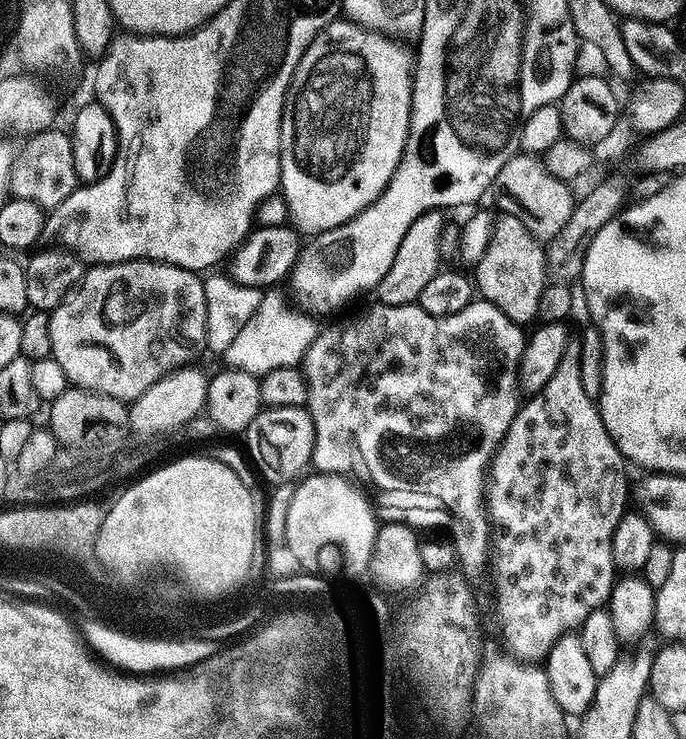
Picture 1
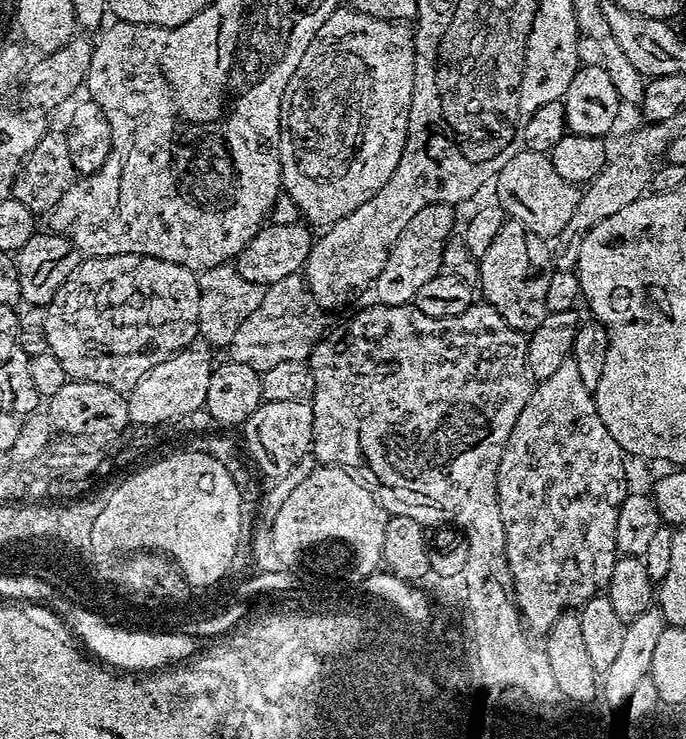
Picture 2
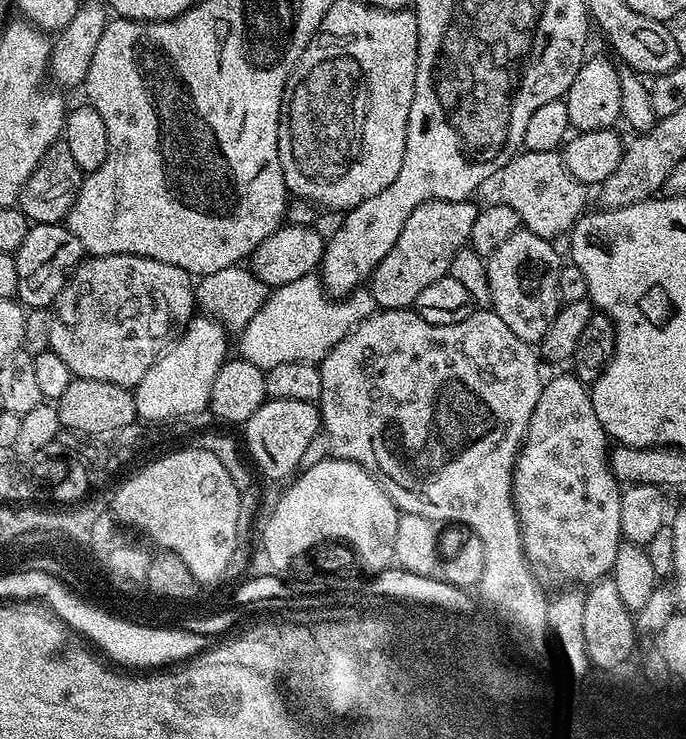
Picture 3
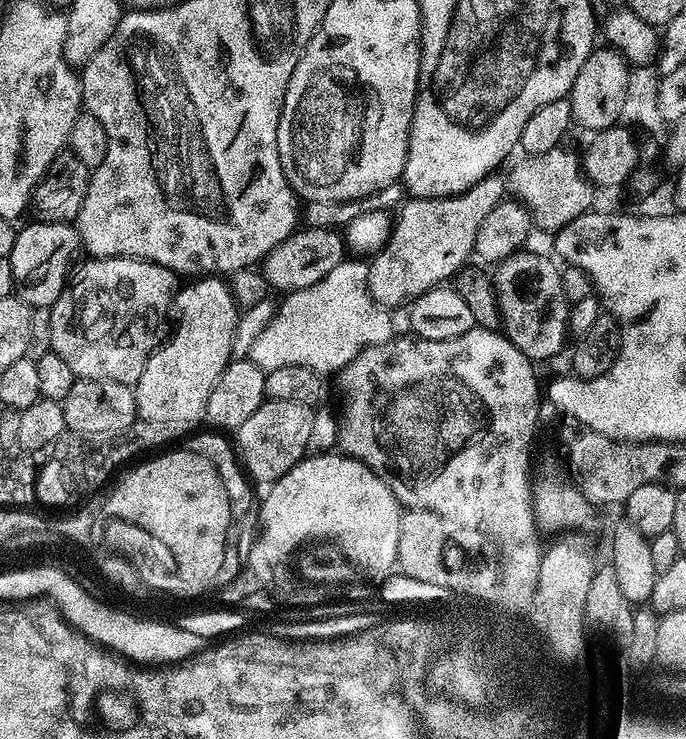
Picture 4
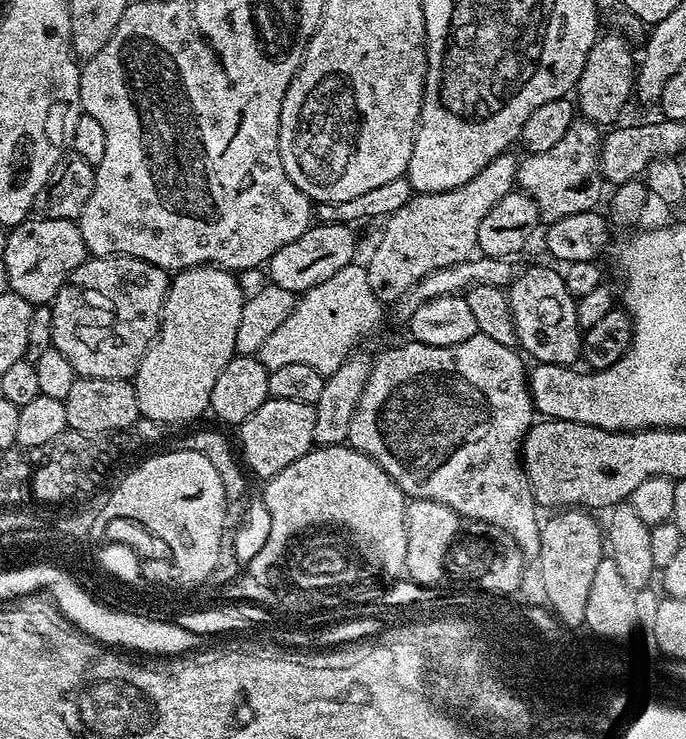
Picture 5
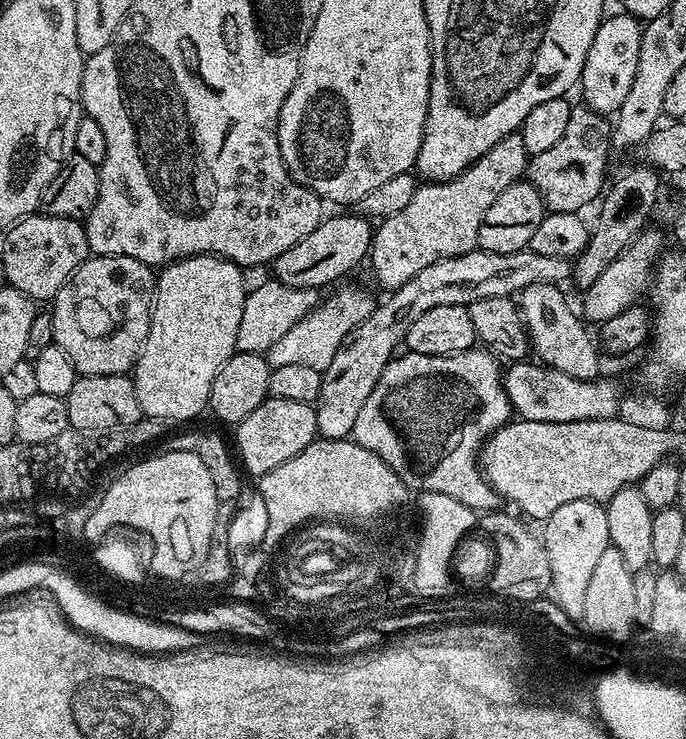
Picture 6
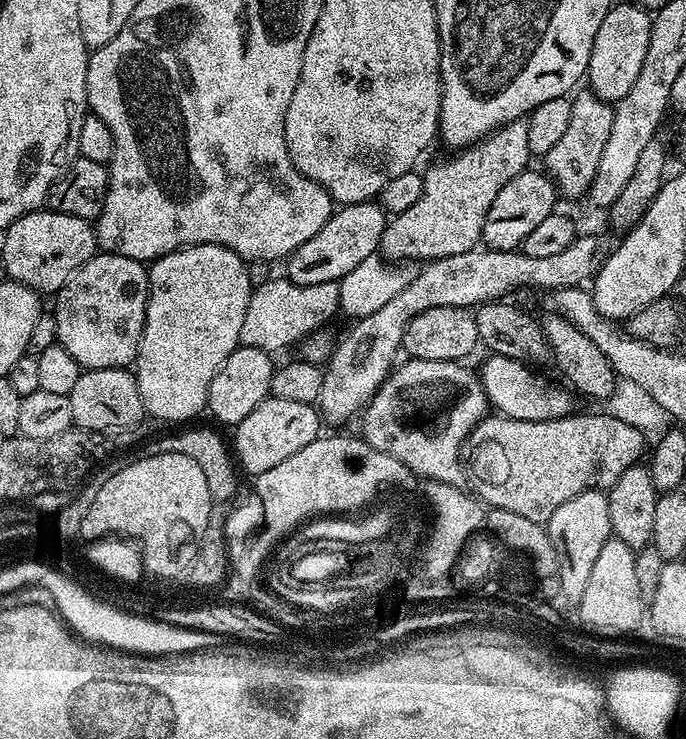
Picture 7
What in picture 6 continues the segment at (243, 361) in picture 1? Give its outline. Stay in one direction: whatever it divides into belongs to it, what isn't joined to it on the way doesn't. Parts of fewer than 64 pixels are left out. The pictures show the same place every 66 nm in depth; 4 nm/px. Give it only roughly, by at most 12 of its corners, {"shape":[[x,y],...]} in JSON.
{"shape":[[356,288],[325,297],[266,353],[273,369],[323,373],[374,300]]}

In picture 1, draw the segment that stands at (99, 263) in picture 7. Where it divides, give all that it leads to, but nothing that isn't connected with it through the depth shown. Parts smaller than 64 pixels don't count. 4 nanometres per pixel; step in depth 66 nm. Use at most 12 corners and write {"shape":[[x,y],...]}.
{"shape":[[89,267],[53,308],[69,385],[131,402],[205,351],[199,275]]}

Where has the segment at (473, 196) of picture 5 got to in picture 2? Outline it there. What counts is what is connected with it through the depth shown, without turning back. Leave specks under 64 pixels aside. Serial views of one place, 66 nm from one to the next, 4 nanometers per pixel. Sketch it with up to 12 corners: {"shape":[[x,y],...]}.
{"shape":[[453,205],[422,206],[382,266],[379,303],[412,304],[441,275]]}

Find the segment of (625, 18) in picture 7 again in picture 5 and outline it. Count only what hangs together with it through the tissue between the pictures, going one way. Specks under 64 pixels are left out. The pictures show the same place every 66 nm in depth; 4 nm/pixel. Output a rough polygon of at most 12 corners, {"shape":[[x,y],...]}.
{"shape":[[601,35],[574,89],[579,115],[616,122],[638,60],[623,35]]}

